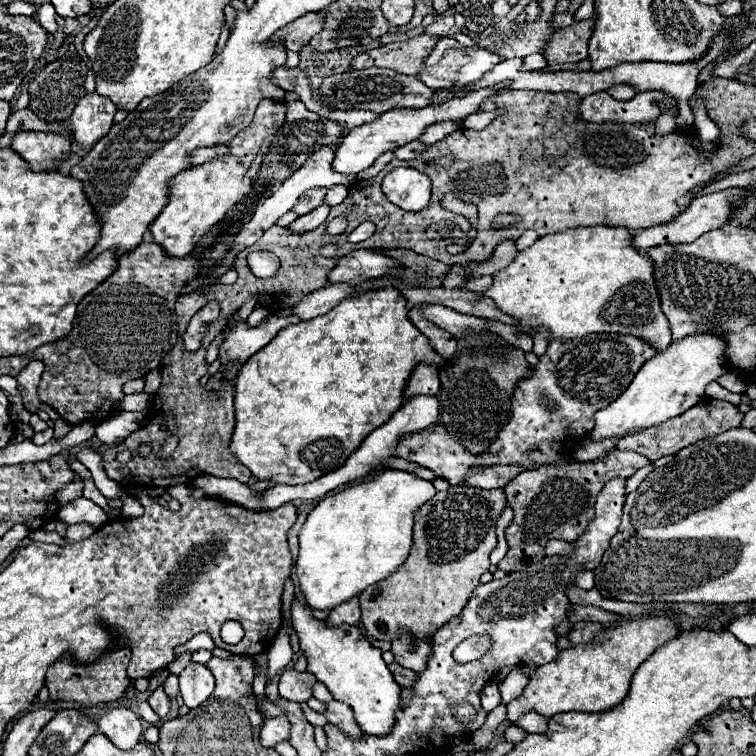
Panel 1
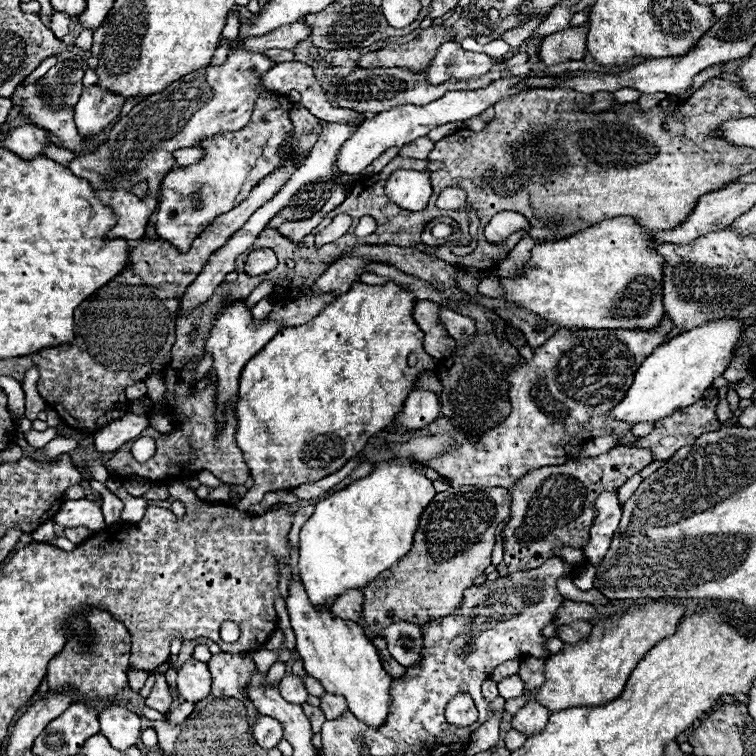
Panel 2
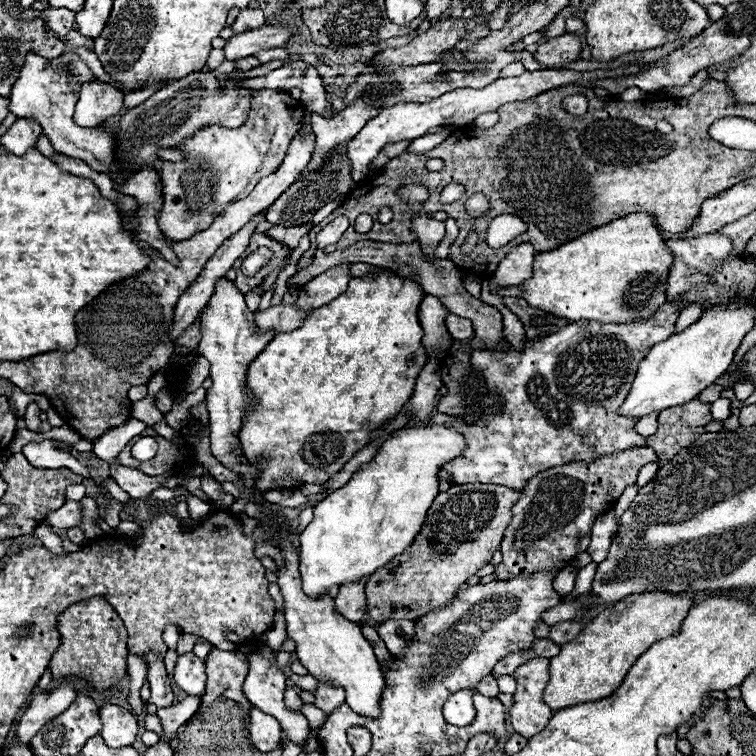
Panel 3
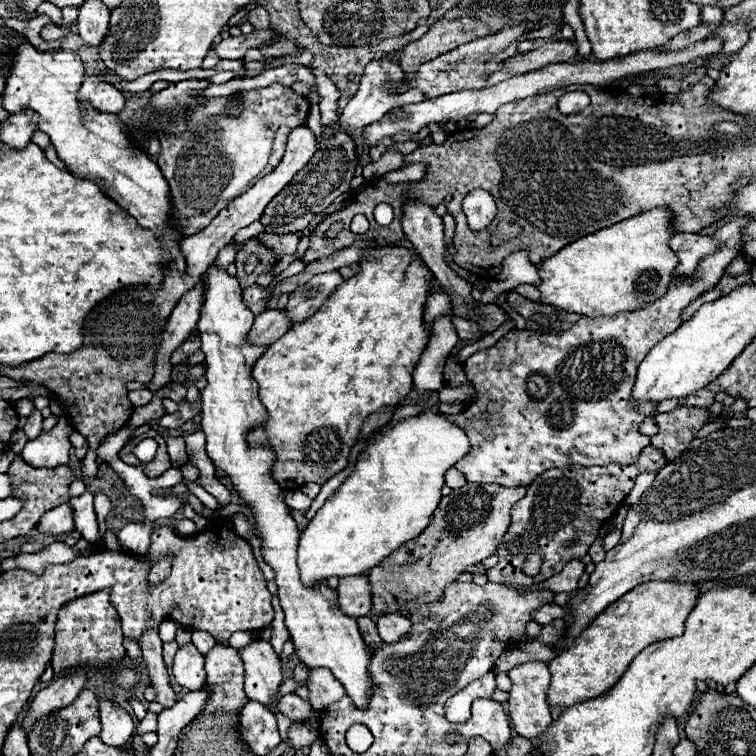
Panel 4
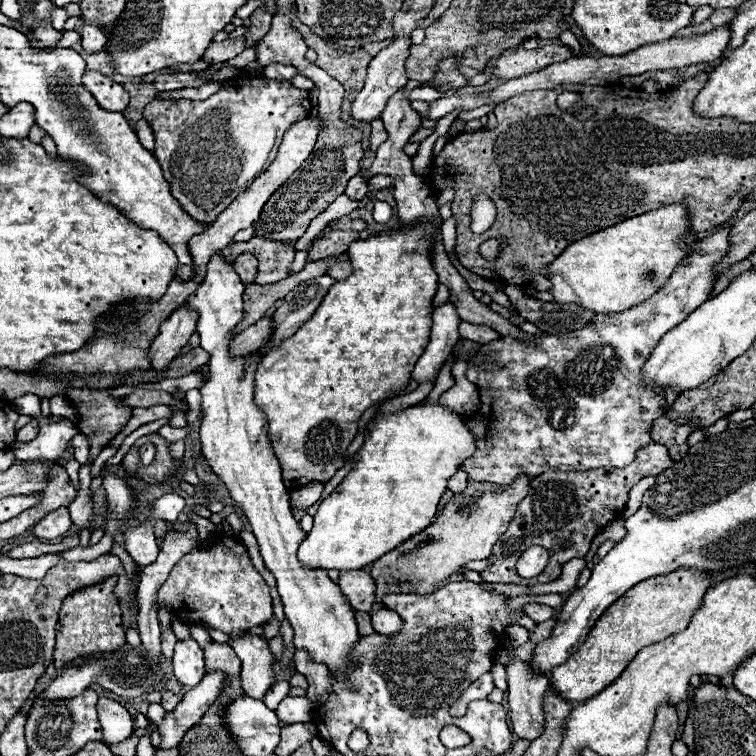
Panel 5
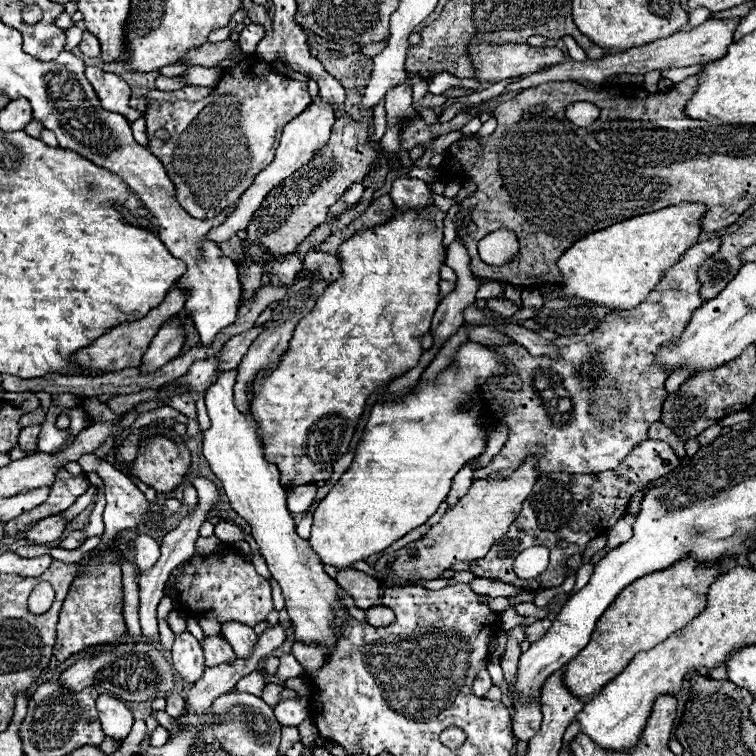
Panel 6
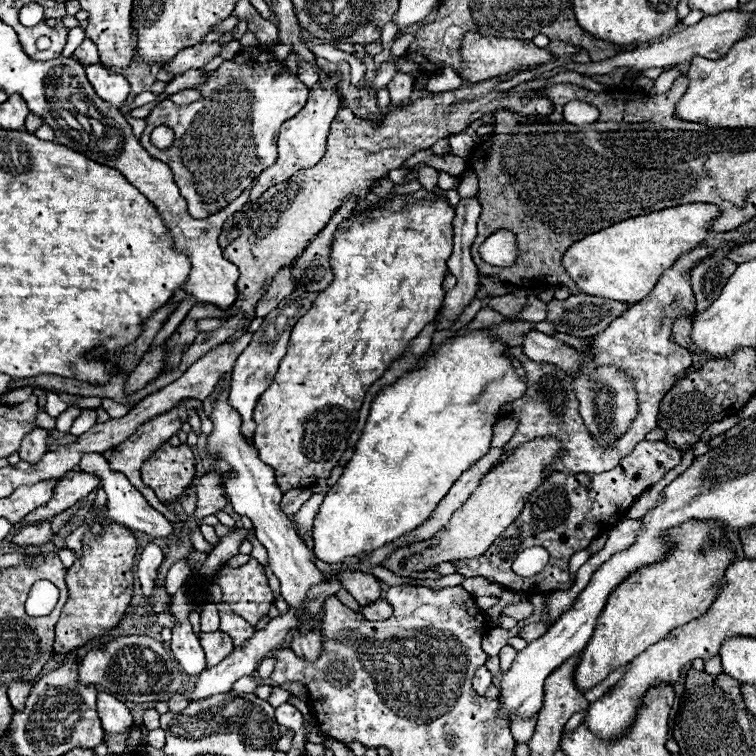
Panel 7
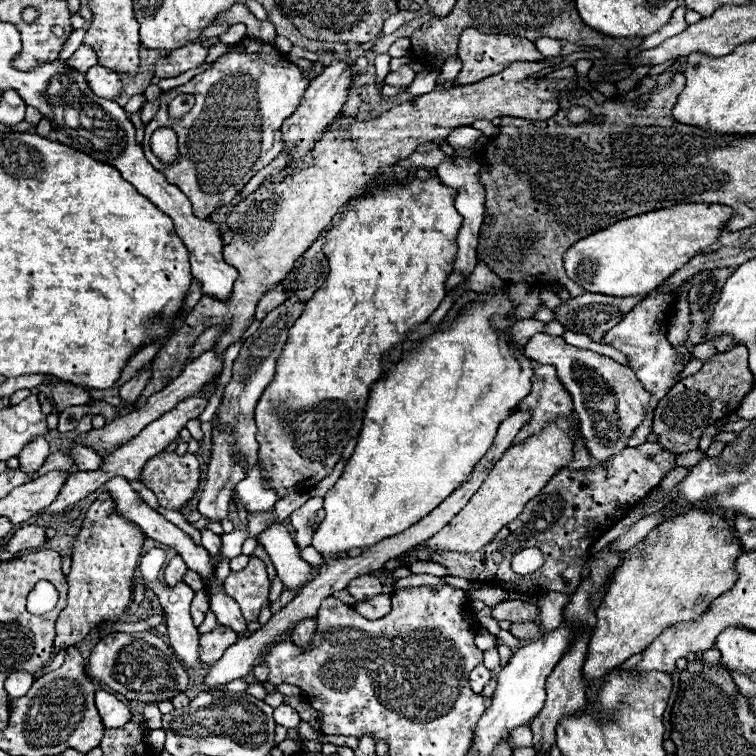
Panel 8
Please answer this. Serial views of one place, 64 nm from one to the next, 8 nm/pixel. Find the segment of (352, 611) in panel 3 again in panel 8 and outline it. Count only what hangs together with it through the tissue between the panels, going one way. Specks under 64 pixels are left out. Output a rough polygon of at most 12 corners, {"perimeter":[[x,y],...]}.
{"perimeter":[[358,576],[348,592],[358,600],[368,600],[382,592],[378,576]]}

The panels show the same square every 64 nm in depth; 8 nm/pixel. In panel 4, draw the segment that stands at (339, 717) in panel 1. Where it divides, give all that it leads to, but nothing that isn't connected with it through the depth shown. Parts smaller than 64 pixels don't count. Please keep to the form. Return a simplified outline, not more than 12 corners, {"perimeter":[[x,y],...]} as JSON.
{"perimeter":[[308,668],[314,710],[344,696],[344,686],[326,668]]}

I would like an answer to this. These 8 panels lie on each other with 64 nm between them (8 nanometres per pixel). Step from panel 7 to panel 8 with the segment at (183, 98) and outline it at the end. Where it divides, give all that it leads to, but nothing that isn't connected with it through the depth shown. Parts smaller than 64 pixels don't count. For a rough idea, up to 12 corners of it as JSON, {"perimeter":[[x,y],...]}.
{"perimeter":[[180,94],[168,104],[170,118],[182,118],[194,106],[192,94]]}

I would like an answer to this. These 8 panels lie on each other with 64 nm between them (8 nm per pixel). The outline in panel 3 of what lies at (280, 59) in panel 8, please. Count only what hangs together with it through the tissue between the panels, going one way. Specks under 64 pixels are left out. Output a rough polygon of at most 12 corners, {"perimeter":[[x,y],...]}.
{"perimeter":[[252,94],[240,128],[204,126],[160,160],[160,230],[202,232],[246,197],[304,106]]}

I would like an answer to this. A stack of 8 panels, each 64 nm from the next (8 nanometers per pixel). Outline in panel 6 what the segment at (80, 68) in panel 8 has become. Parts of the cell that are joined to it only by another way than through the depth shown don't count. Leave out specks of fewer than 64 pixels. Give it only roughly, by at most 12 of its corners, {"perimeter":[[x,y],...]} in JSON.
{"perimeter":[[84,32],[84,40],[78,46],[86,58],[100,54],[98,38]]}

